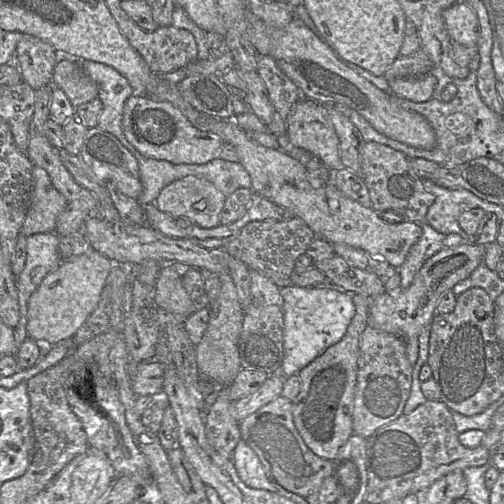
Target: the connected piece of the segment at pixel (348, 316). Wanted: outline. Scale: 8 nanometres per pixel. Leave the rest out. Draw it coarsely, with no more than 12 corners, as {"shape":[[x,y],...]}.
{"shape":[[329,287],[280,288],[284,356],[297,375],[339,342],[353,296]]}

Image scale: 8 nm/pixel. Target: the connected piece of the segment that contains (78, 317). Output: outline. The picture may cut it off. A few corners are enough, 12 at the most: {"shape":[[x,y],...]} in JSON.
{"shape":[[63,261],[28,302],[27,334],[68,343],[95,311],[114,263]]}

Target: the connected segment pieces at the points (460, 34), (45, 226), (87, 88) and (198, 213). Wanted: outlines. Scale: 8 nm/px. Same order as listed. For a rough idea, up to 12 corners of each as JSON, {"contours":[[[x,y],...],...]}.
{"contours":[[[464,1],[443,11],[453,42],[474,48],[476,12]],[[34,166],[31,201],[20,233],[53,233],[68,203],[46,170]],[[59,60],[52,83],[74,107],[99,96],[77,60]],[[189,175],[165,186],[155,205],[208,229],[226,198]]]}

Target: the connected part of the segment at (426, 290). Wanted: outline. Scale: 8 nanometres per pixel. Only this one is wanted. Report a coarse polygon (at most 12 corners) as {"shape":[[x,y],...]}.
{"shape":[[464,242],[425,262],[408,288],[372,301],[368,326],[400,337],[414,366],[442,294],[484,261]]}

